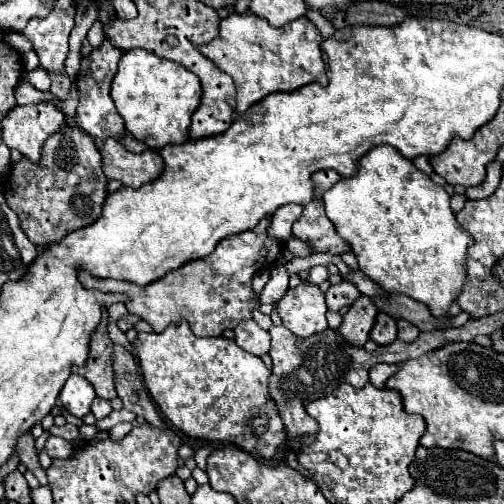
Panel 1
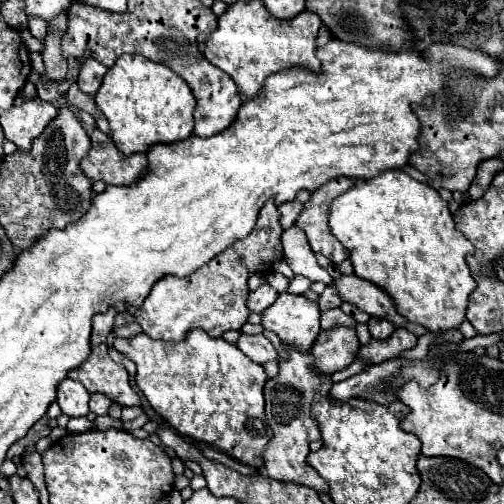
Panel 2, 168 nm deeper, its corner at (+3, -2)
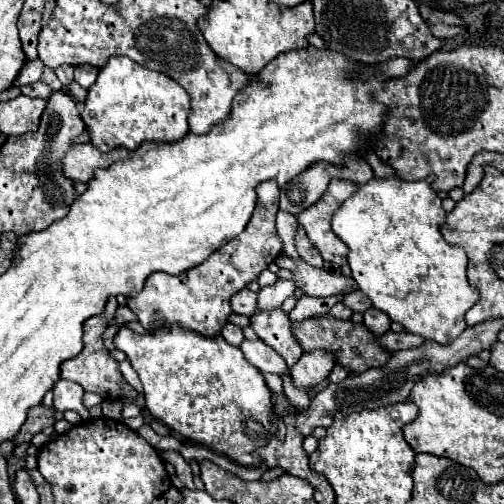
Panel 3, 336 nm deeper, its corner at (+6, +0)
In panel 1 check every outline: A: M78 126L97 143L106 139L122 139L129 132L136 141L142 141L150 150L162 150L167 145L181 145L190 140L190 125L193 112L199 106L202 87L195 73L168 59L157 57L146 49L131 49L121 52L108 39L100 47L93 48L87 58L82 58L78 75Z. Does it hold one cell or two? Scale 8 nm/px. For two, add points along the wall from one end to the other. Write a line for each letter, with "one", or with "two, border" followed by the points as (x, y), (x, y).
A: two, border (122, 52), (117, 62), (117, 70), (110, 82), (109, 93), (126, 131)

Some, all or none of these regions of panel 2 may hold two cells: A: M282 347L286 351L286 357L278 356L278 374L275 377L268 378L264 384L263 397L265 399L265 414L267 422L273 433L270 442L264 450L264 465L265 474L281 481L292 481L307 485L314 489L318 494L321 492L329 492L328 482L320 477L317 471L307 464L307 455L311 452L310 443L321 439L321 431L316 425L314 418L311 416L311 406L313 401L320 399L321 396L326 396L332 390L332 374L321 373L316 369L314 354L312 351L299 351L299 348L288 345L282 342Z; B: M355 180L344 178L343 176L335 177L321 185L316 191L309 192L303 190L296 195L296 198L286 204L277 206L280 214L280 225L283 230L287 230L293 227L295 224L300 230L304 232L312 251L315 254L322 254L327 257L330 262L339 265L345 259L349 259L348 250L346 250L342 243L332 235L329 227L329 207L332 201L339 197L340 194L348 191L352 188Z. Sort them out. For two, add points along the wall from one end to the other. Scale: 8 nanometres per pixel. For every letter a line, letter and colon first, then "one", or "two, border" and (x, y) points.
A: one
B: two, border (311, 192), (307, 201), (302, 206), (295, 223)

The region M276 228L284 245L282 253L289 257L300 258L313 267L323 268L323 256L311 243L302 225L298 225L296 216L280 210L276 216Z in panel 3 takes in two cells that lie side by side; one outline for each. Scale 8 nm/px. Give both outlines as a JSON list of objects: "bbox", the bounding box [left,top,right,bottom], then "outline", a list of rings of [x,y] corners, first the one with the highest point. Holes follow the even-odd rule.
[{"bbox":[276,210,298,258],"outline":[[[280,210],[276,216],[276,228],[284,248],[282,253],[289,257],[298,258],[294,247],[294,236],[298,227],[296,216],[292,213]]]},{"bbox":[294,225,324,268],"outline":[[[298,225],[294,236],[294,247],[297,251],[298,258],[313,267],[323,268],[324,259],[317,247],[311,243],[311,240],[303,230],[302,225]]]}]

